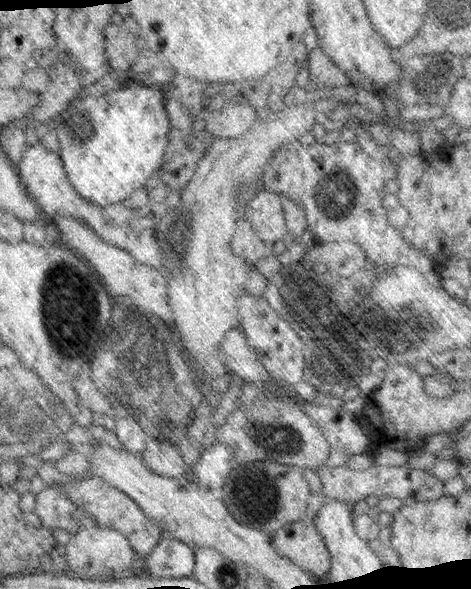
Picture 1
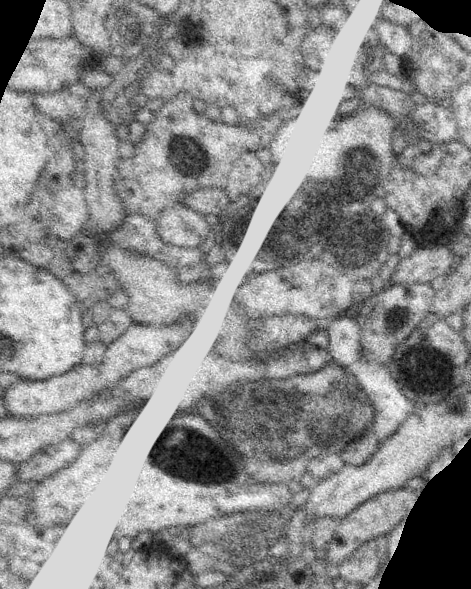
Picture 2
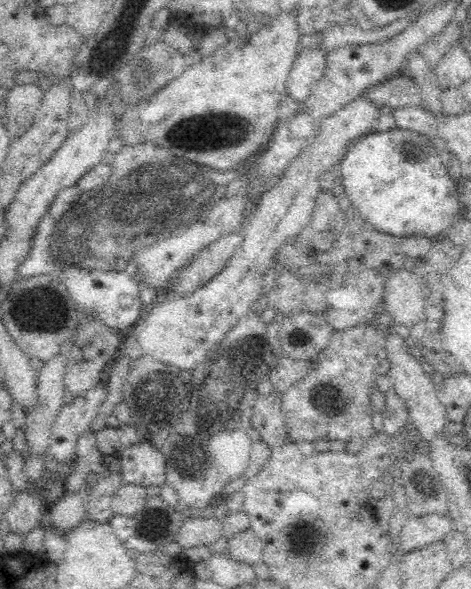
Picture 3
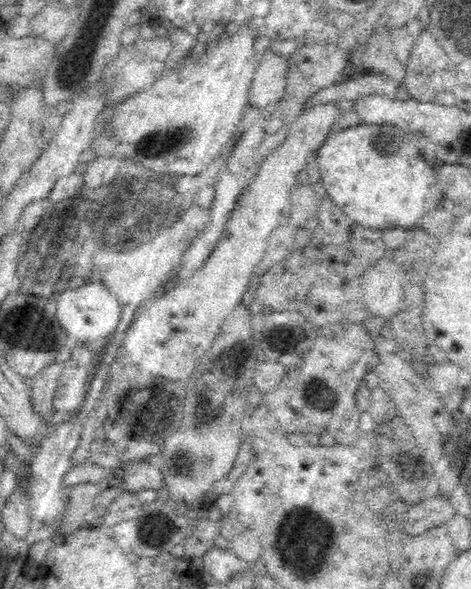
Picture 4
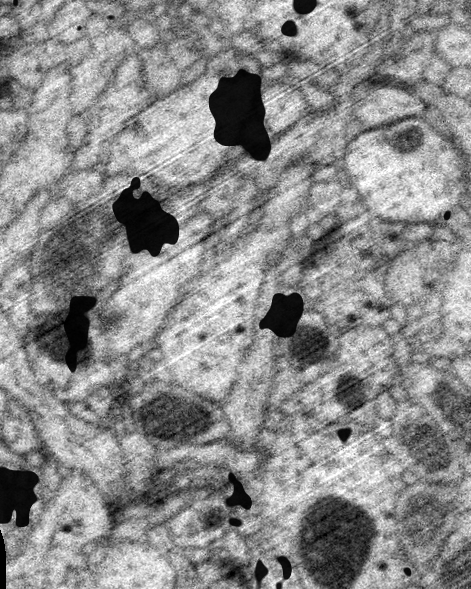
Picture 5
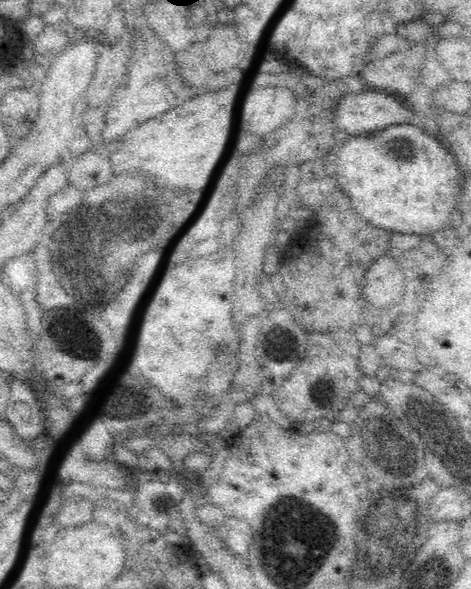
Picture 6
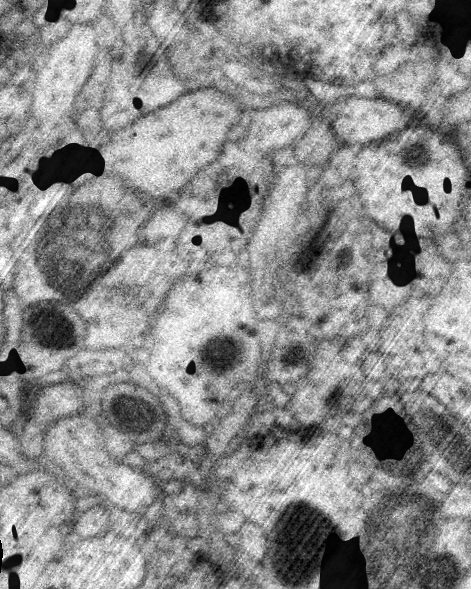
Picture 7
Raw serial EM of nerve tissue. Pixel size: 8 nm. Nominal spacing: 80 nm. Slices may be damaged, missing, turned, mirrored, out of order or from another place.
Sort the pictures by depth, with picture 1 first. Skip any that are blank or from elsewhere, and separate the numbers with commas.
1, 2, 3, 4, 5, 6, 7

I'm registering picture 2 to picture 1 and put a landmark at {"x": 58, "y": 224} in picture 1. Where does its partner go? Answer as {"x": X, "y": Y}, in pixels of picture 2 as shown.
{"x": 75, "y": 411}

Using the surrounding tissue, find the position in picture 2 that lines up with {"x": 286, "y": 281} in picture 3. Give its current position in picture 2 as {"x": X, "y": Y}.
{"x": 177, "y": 282}

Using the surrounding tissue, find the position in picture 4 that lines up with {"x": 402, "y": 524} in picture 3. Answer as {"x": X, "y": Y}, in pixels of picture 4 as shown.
{"x": 399, "y": 515}

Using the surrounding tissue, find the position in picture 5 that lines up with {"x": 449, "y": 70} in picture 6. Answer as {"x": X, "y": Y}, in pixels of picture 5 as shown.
{"x": 451, "y": 59}

